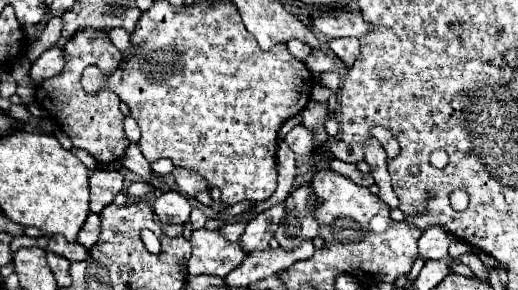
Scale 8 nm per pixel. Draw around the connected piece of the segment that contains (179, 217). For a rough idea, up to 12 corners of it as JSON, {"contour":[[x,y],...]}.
{"contour":[[166,191],[154,201],[162,223],[184,225],[190,201],[178,191]]}

